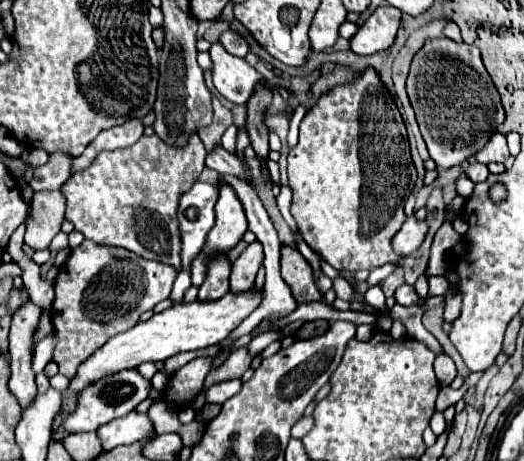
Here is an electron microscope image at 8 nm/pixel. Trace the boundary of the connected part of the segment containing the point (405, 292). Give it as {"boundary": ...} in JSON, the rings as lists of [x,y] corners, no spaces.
{"boundary":[[[401,284],[397,290],[395,290],[395,302],[401,304],[401,306],[413,306],[419,302],[419,296],[415,294],[415,288],[409,286],[409,284]]]}

